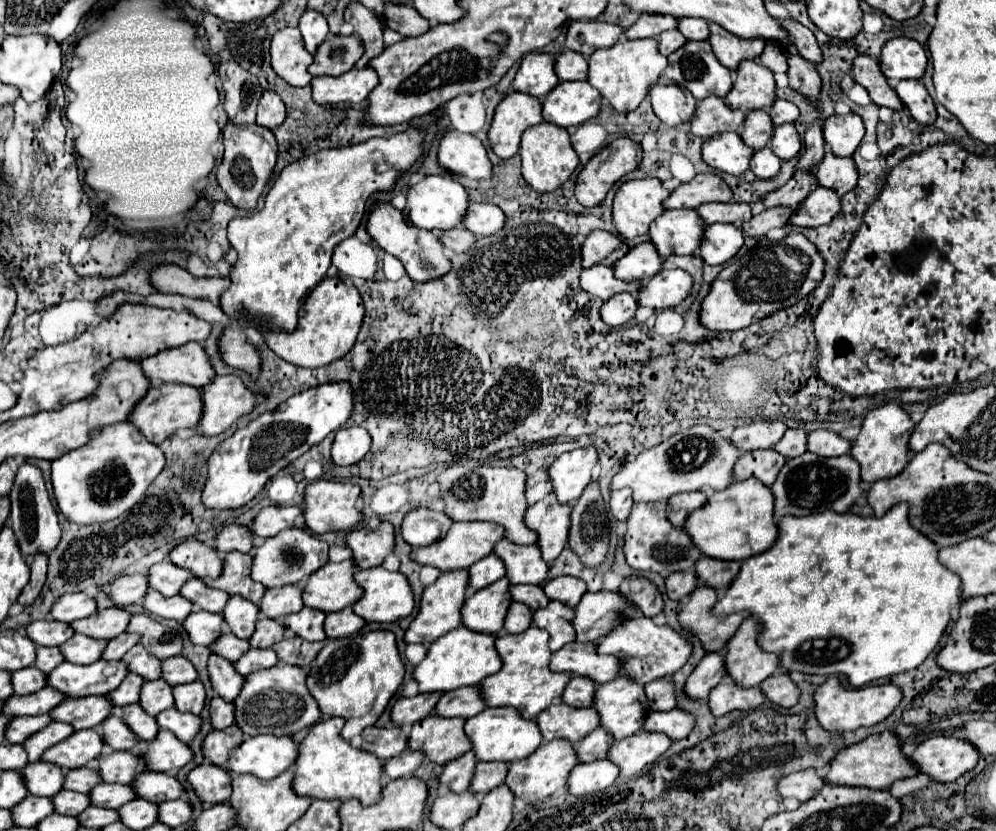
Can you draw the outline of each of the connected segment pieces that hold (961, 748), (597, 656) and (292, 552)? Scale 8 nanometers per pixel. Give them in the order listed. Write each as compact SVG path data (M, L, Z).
M931 737L917 747L909 759L915 761L921 773L931 775L935 781L955 781L963 773L971 771L979 761L979 749L957 737Z
M567 643L551 655L551 671L567 671L591 677L597 683L607 683L623 671L623 663L615 655L597 653L595 643Z
M293 527L293 529L281 531L279 535L269 537L255 547L251 577L269 589L271 587L283 587L289 583L301 583L311 573L315 573L317 569L321 569L329 561L327 551L329 551L329 545L325 541L321 541L319 537L315 537L307 529Z

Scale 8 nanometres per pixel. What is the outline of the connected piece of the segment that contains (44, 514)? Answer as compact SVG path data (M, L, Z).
M23 463L15 475L13 491L11 491L11 529L15 531L19 549L23 555L49 553L61 539L61 529L57 523L57 513L49 501L47 487L41 471L35 465Z

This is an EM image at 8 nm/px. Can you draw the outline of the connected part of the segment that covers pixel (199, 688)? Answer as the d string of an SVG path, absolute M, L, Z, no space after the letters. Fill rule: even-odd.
M201 681L173 687L173 697L175 697L175 707L179 711L199 715L205 707L205 687Z

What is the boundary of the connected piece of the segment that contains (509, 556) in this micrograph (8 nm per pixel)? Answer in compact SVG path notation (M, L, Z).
M503 539L495 545L495 553L503 559L511 583L541 585L547 579L549 565L541 557L537 545L517 545L509 539Z

